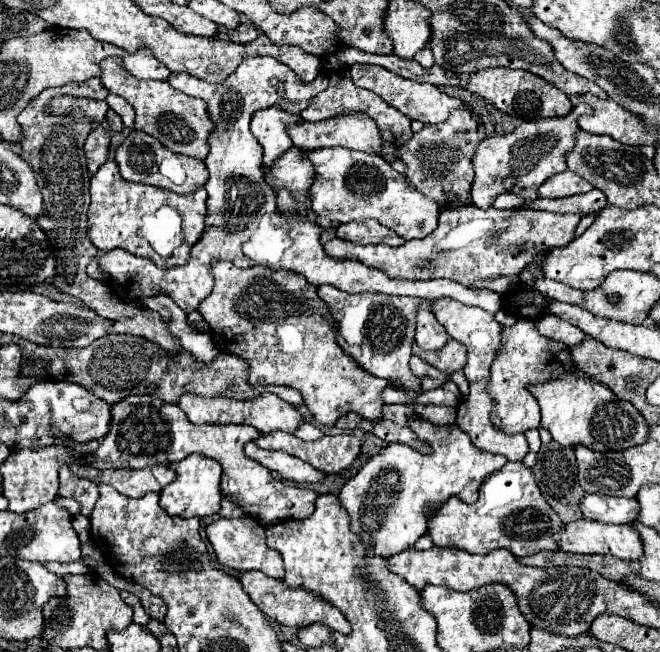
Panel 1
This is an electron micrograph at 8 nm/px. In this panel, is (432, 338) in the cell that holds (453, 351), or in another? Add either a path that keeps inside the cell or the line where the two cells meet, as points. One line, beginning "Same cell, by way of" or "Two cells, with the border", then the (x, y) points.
Two cells, with the border (415, 342), (423, 350), (436, 352), (444, 348), (444, 345), (448, 343), (449, 338)

